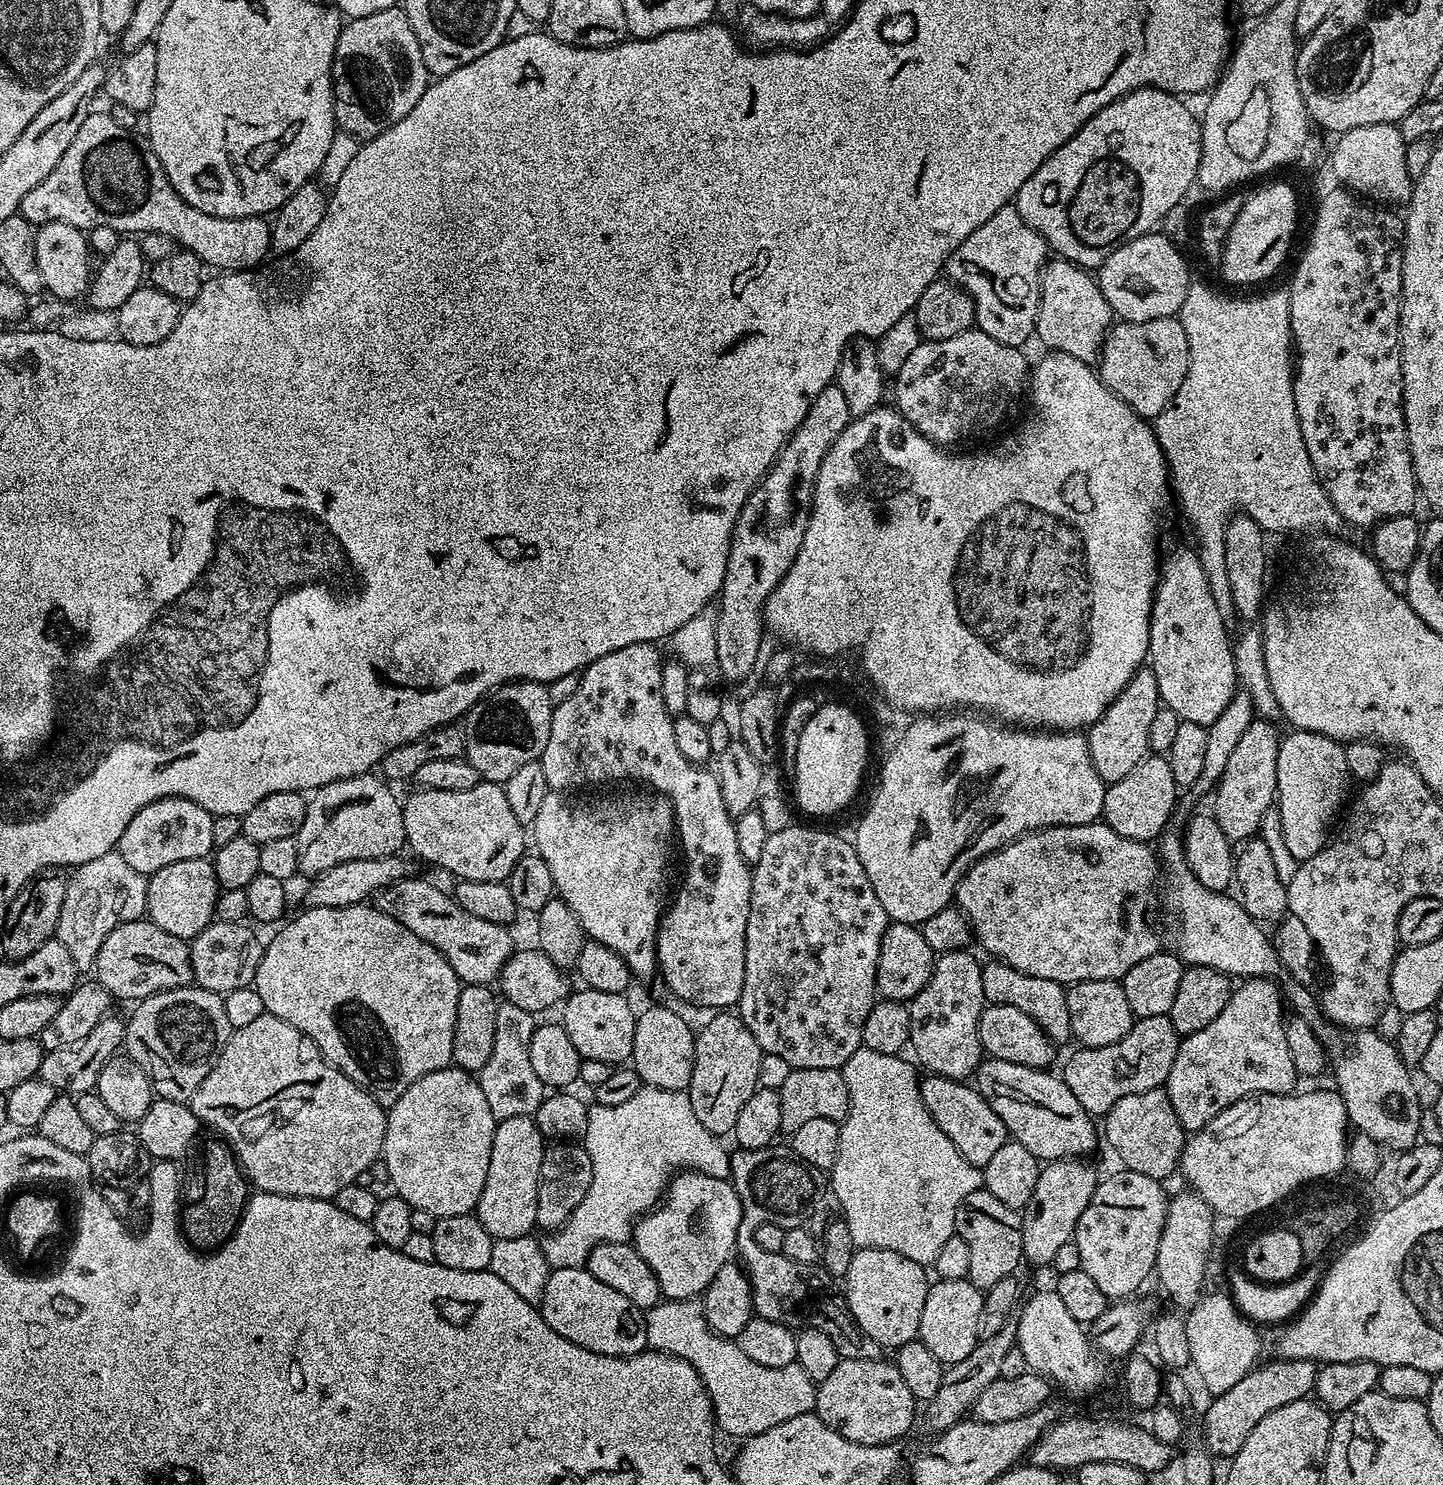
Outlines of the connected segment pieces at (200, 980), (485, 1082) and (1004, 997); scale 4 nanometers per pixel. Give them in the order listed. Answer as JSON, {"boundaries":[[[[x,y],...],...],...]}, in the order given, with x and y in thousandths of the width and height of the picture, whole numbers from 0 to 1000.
{"boundaries":[[[[148,619],[146,622],[132,634],[132,648],[135,665],[146,668],[156,669],[159,667],[168,667],[177,661],[179,656],[179,648],[182,648],[184,634],[177,628],[174,622],[154,621]]],[[[352,674],[346,675],[342,692],[342,707],[340,710],[340,715],[337,715],[331,723],[334,737],[337,737],[340,750],[342,750],[344,756],[360,752],[371,752],[373,745],[378,743],[377,729],[370,723],[370,718],[367,718],[367,700],[371,692],[373,688],[369,682]]],[[[691,646],[685,648],[687,649],[683,648],[681,651],[681,667],[685,676],[705,677],[705,680],[714,683],[714,686],[717,686],[717,688],[722,691],[730,704],[735,704],[744,700],[742,677],[739,677],[740,669],[738,663],[728,661],[728,659],[717,659],[714,656],[710,656],[708,653],[703,653],[703,651],[695,649]]]]}

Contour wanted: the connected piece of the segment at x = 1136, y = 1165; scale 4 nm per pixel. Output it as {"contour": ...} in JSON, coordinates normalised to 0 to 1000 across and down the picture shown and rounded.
{"contour":[[[807,733],[794,734],[791,737],[780,737],[769,745],[764,754],[764,765],[768,767],[771,776],[778,786],[786,791],[794,791],[794,793],[809,795],[812,789],[816,789],[818,777],[821,774],[822,763],[811,745],[811,739]]]}

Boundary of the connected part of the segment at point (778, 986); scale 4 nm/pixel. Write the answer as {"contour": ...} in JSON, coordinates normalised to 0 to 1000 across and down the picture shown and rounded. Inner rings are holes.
{"contour":[[[549,554],[546,558],[533,560],[531,570],[528,572],[528,578],[521,585],[521,599],[520,599],[520,618],[517,618],[517,637],[516,638],[516,653],[517,659],[514,661],[514,669],[511,677],[511,684],[514,688],[523,696],[527,709],[539,710],[550,719],[581,719],[584,720],[586,715],[598,704],[598,692],[604,679],[608,674],[607,667],[607,651],[608,640],[611,634],[611,629],[617,620],[614,613],[611,613],[611,607],[608,607],[608,602],[606,602],[606,597],[603,597],[603,591],[600,591],[600,586],[593,574],[593,568],[590,565],[584,566],[571,558],[559,558],[557,555]],[[538,614],[541,614],[541,620],[543,622],[538,622]]]}

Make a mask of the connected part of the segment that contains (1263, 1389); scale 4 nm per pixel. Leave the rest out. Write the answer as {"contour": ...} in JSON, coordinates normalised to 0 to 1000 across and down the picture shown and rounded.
{"contour":[[[884,914],[879,919],[874,918],[864,924],[861,931],[852,933],[852,936],[842,941],[840,946],[834,951],[834,974],[839,978],[841,981],[853,982],[861,976],[861,971],[866,968],[866,963],[877,955],[877,952],[883,952],[888,947],[894,947],[894,944],[906,943],[910,939],[912,934],[913,919],[909,916],[891,916]]]}

